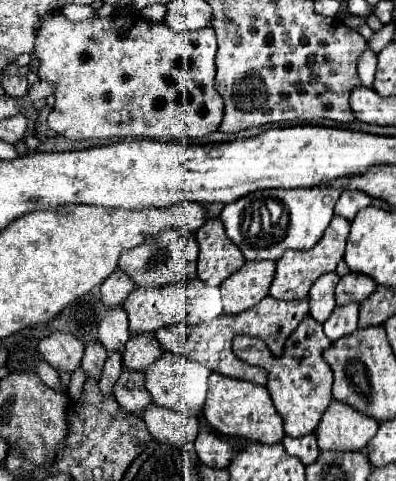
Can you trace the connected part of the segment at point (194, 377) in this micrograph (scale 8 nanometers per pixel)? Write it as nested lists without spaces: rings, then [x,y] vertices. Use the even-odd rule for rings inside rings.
[[[164,352],[154,364],[146,368],[146,388],[158,406],[166,406],[176,412],[186,412],[186,414],[198,414],[204,406],[206,400],[206,386],[208,386],[208,376],[210,370],[198,362],[192,362],[180,354],[170,354]]]

